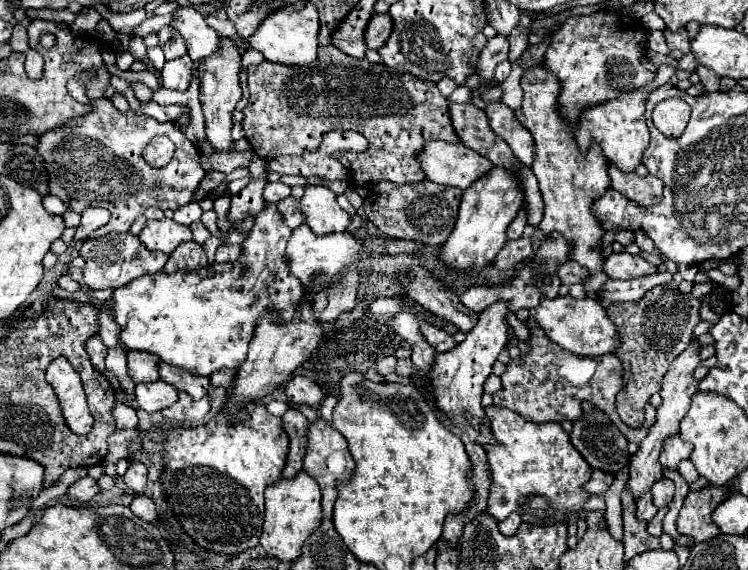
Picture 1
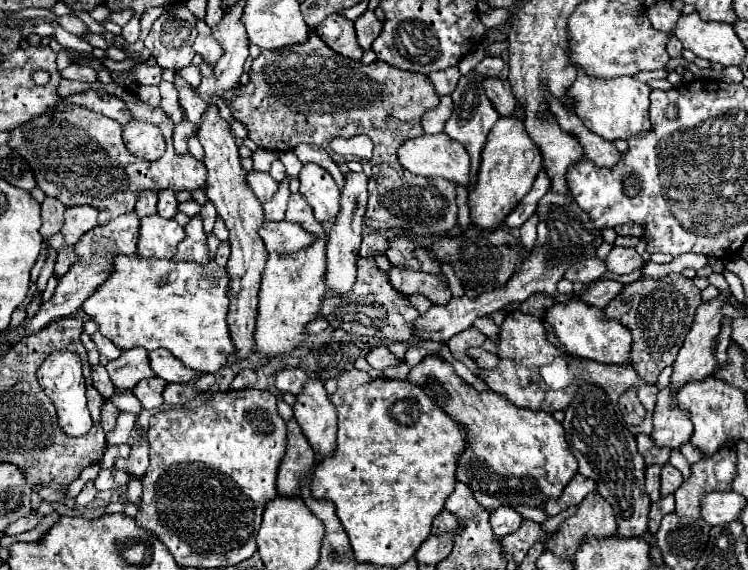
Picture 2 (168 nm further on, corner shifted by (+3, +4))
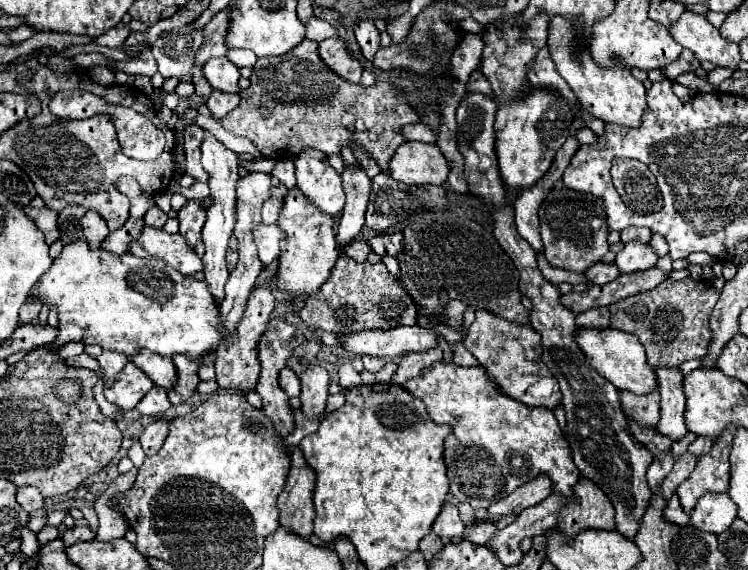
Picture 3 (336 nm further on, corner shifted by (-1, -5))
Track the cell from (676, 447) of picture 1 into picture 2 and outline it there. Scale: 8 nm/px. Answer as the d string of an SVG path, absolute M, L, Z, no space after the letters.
M668 389L658 393L658 403L654 409L654 431L650 437L658 447L670 449L678 449L692 437L692 423L688 413L678 409L676 397L670 397Z

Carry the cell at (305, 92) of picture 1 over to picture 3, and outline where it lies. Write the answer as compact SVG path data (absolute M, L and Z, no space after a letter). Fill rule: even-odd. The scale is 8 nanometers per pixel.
M308 38L280 58L258 58L250 76L250 88L242 90L240 96L240 104L220 124L224 130L248 138L262 156L274 160L294 158L302 148L340 154L342 144L352 142L352 148L364 146L386 172L396 148L404 142L400 130L404 124L418 122L416 110L406 104L392 84L378 82L366 88L342 80L320 60L318 42ZM262 106L272 110L270 118L260 116ZM348 124L356 126L354 134L348 132Z

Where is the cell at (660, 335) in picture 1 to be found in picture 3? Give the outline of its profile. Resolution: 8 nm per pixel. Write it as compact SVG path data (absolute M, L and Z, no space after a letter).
M666 280L660 286L624 298L610 306L610 328L626 330L638 336L646 348L650 366L680 366L690 358L702 358L710 346L710 314L720 298L720 292L704 280Z

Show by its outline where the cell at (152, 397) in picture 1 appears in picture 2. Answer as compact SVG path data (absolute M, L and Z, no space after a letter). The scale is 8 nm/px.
M150 377L150 379L144 379L136 385L134 389L134 395L140 399L142 407L144 409L158 409L162 407L162 391L166 387L166 381L160 379L160 377Z

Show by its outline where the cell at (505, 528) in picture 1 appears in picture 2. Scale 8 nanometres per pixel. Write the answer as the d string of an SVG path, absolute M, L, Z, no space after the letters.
M500 507L500 509L490 513L492 531L498 537L514 533L520 527L520 521L522 521L522 515L516 509L512 509L512 507Z

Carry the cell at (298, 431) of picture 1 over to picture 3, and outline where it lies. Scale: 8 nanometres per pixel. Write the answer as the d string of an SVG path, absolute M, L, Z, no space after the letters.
M300 448L292 450L290 472L286 478L286 488L278 496L278 510L280 510L280 526L294 532L296 536L308 540L312 536L312 522L314 522L314 492L316 476L300 452Z

